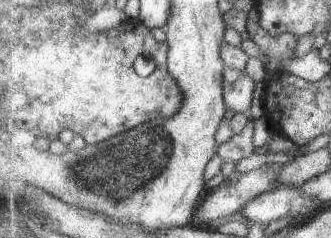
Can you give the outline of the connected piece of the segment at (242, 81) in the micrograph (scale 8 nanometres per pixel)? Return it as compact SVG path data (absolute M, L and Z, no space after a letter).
M225 67L224 71L224 101L227 108L234 114L248 114L254 99L256 81L246 71L236 71L232 67Z

